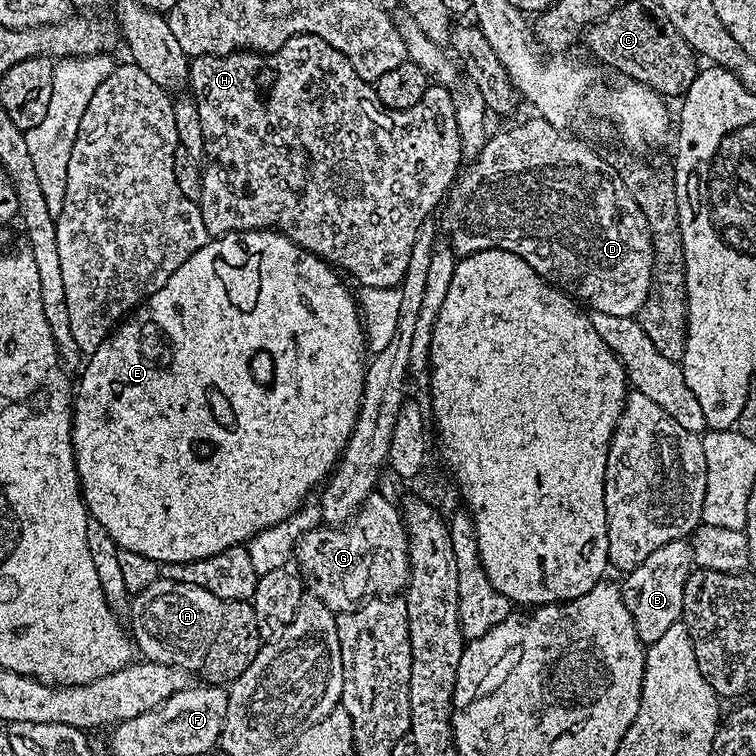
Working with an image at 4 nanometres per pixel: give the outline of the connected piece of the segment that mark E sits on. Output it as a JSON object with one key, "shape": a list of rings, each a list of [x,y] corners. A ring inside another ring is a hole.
{"shape":[[[278,231],[228,232],[224,236],[209,239],[208,243],[203,244],[193,256],[186,258],[186,262],[182,262],[182,266],[178,266],[178,270],[174,270],[174,274],[170,274],[170,278],[166,282],[166,286],[162,286],[162,290],[158,290],[153,296],[148,297],[143,307],[131,319],[121,323],[108,339],[100,343],[98,350],[90,353],[86,363],[83,365],[82,371],[79,373],[79,375],[81,374],[80,385],[77,388],[75,385],[74,388],[72,454],[76,459],[76,473],[80,479],[80,493],[84,495],[84,504],[88,507],[88,515],[91,519],[102,522],[102,527],[106,529],[106,534],[110,534],[110,538],[114,538],[117,548],[125,552],[142,554],[146,558],[155,560],[159,565],[166,563],[190,563],[192,560],[210,558],[212,555],[216,555],[230,547],[243,545],[252,536],[258,535],[260,531],[264,531],[268,527],[285,523],[289,518],[294,517],[292,515],[299,510],[300,503],[311,494],[312,487],[315,484],[317,486],[323,485],[328,480],[330,473],[336,467],[338,457],[352,433],[352,427],[360,409],[360,399],[364,393],[364,370],[366,367],[366,356],[364,360],[366,341],[364,339],[362,312],[358,307],[357,297],[353,293],[352,296],[348,293],[347,286],[340,284],[339,278],[341,279],[337,269],[333,268],[331,264],[320,260],[306,250],[302,250],[294,241],[286,238]]]}

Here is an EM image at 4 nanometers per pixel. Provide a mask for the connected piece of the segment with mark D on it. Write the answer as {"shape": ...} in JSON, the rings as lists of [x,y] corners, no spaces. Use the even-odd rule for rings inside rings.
{"shape":[[[539,118],[531,119],[525,124],[518,125],[517,128],[508,128],[497,136],[496,133],[489,135],[488,141],[482,146],[476,159],[467,165],[468,172],[466,168],[459,173],[456,183],[452,185],[446,197],[448,209],[444,212],[444,228],[448,231],[447,243],[460,258],[482,250],[488,250],[490,253],[494,250],[506,250],[510,254],[518,254],[518,258],[522,258],[552,287],[556,288],[559,284],[564,284],[564,287],[571,288],[572,292],[576,292],[573,300],[587,306],[592,312],[635,317],[646,302],[648,293],[653,291],[654,269],[657,263],[656,251],[652,249],[652,232],[648,229],[643,212],[630,194],[625,177],[622,178],[618,173],[612,172],[611,166],[590,145],[568,136],[572,134],[556,128],[550,122]]]}

